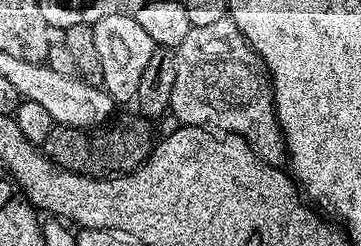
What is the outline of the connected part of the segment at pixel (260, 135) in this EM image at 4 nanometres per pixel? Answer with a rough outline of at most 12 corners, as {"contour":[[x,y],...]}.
{"contour":[[227,17],[176,51],[171,117],[285,157],[272,79]]}

